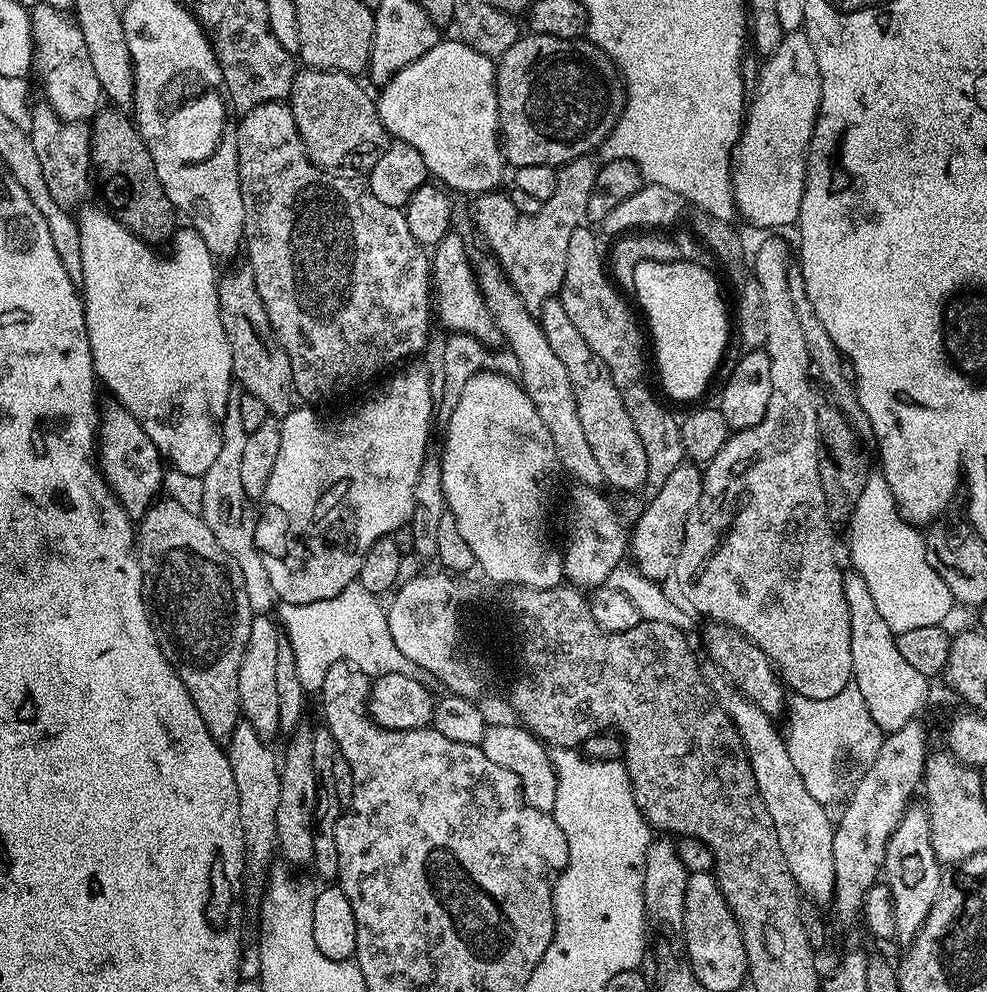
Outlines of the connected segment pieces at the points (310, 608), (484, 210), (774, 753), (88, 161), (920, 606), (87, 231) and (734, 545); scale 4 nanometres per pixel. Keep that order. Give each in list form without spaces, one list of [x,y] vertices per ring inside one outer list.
[[[358,582],[346,586],[334,598],[326,598],[322,602],[309,604],[281,603],[279,623],[282,625],[283,635],[293,647],[294,660],[297,663],[297,674],[301,678],[305,690],[319,690],[326,670],[334,662],[343,660],[362,670],[369,678],[375,678],[391,672],[408,672],[410,663],[398,650],[388,625],[388,614],[385,605],[379,604],[373,593],[366,591]]]
[[[592,154],[579,156],[563,165],[556,173],[554,194],[541,203],[538,214],[533,216],[517,214],[511,199],[499,200],[495,191],[475,197],[476,224],[485,242],[492,247],[491,255],[512,283],[512,289],[530,310],[538,310],[559,293],[562,278],[566,274],[566,250],[570,248],[570,234],[574,234],[574,230],[585,223],[600,166],[601,161]]]
[[[720,680],[711,681],[712,690],[746,746],[760,797],[766,802],[766,810],[770,810],[770,818],[774,818],[774,830],[778,830],[778,846],[782,846],[786,866],[790,866],[794,882],[812,904],[831,905],[836,894],[833,817],[828,817],[829,809],[814,799],[798,770],[794,770],[785,737],[781,729],[780,732],[776,729],[777,721],[754,706],[754,702],[747,700],[731,684]]]
[[[47,106],[33,107],[33,126],[30,133],[41,167],[41,176],[46,180],[54,202],[67,210],[76,210],[88,196],[88,175],[93,175],[92,134],[84,124],[71,124],[60,120]]]
[[[869,475],[868,481],[859,489],[847,528],[851,567],[870,588],[870,598],[874,598],[878,614],[882,614],[893,634],[945,623],[948,611],[954,608],[950,586],[942,582],[934,565],[926,558],[924,536],[916,533],[919,531],[900,516],[883,476]]]
[[[87,207],[79,209],[78,223],[80,226],[80,245],[82,246],[84,317],[86,318],[90,350],[92,351],[92,368],[96,372],[96,379],[103,387],[105,384],[116,395],[113,396],[115,403],[122,405],[130,414],[134,414],[134,418],[138,418],[142,430],[146,430],[146,434],[150,434],[150,442],[154,442],[154,446],[158,446],[161,457],[171,467],[173,464],[184,476],[203,477],[204,473],[210,470],[210,466],[214,466],[222,446],[224,416],[227,413],[229,397],[233,395],[232,386],[234,387],[230,343],[227,341],[226,332],[222,326],[222,318],[219,317],[217,261],[210,254],[206,242],[202,242],[202,234],[198,234],[191,226],[184,226],[181,232],[179,229],[175,233],[174,239],[171,241],[171,244],[173,243],[172,257],[169,260],[159,260],[152,253],[154,251],[153,245],[133,232],[131,228],[120,223],[115,215],[107,216],[100,208]]]
[[[768,234],[756,252],[756,279],[762,286],[762,302],[766,302],[766,342],[764,348],[770,358],[772,367],[772,389],[770,400],[764,411],[764,416],[752,428],[742,428],[733,431],[727,442],[722,446],[712,460],[707,461],[700,481],[700,497],[688,520],[684,524],[684,538],[680,541],[680,553],[676,559],[674,580],[680,583],[680,592],[692,603],[692,608],[702,615],[708,616],[709,621],[727,624],[730,628],[744,633],[753,644],[762,649],[772,660],[773,665],[782,673],[782,679],[789,689],[796,691],[797,697],[805,700],[825,700],[834,698],[853,679],[852,675],[852,638],[850,634],[850,610],[844,593],[844,576],[836,565],[836,552],[832,549],[832,532],[828,507],[824,501],[824,485],[820,476],[820,456],[822,445],[818,430],[818,399],[812,393],[810,361],[806,350],[806,338],[802,334],[802,325],[794,314],[794,302],[790,302],[790,286],[788,285],[788,244],[783,235]]]

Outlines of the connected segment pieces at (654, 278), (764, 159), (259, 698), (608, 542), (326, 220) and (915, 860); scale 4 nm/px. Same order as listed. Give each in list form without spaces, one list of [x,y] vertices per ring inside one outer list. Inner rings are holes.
[[[638,262],[634,270],[632,288],[640,299],[640,308],[648,319],[648,328],[652,331],[652,344],[656,347],[656,368],[660,371],[660,384],[672,400],[696,400],[708,388],[720,359],[724,356],[724,347],[728,344],[730,332],[730,312],[724,309],[724,300],[720,297],[720,284],[716,276],[700,262]]]
[[[801,30],[798,32],[786,32],[782,38],[782,42],[759,65],[759,76],[754,85],[754,91],[750,96],[750,103],[746,108],[746,115],[742,125],[742,131],[736,147],[732,153],[730,161],[730,179],[732,182],[732,201],[736,203],[736,211],[742,217],[745,216],[750,223],[756,228],[768,228],[764,230],[784,230],[780,228],[788,228],[797,223],[800,218],[800,207],[802,206],[802,194],[804,193],[804,165],[808,155],[808,147],[812,141],[812,131],[816,125],[816,115],[820,109],[820,71],[818,70],[818,58],[814,58],[814,46],[810,46],[810,38],[807,32]]]
[[[253,615],[250,638],[242,654],[242,666],[238,670],[238,694],[243,719],[265,738],[272,738],[272,735],[280,732],[276,673],[281,639],[281,629],[271,615]]]
[[[576,486],[568,496],[568,513],[564,516],[564,552],[562,563],[564,566],[564,580],[569,585],[580,590],[600,590],[612,579],[612,572],[621,567],[620,560],[626,556],[626,528],[620,525],[612,504],[606,497],[592,486]]]
[[[281,102],[281,103],[279,103],[279,104],[263,104],[263,105],[262,105],[262,106],[258,106],[258,107],[257,107],[257,108],[255,108],[255,109],[254,109],[254,110],[250,110],[250,111],[249,111],[249,112],[245,112],[245,113],[243,113],[243,116],[242,116],[242,119],[241,119],[241,120],[244,120],[244,121],[242,121],[242,122],[241,122],[241,124],[240,124],[240,129],[238,129],[238,130],[237,130],[237,132],[236,132],[236,141],[234,141],[234,147],[235,147],[235,150],[236,150],[236,153],[237,153],[237,154],[238,154],[238,166],[239,166],[239,167],[240,167],[240,189],[241,189],[241,190],[242,190],[242,206],[243,206],[243,207],[244,207],[244,242],[243,242],[243,247],[244,247],[244,248],[245,248],[245,249],[246,249],[246,252],[247,252],[247,248],[248,248],[248,260],[249,260],[249,262],[250,262],[250,263],[248,263],[248,264],[249,264],[249,265],[250,265],[250,269],[251,269],[251,272],[252,272],[252,274],[253,274],[253,278],[254,278],[254,282],[256,282],[256,283],[257,283],[257,290],[258,290],[258,294],[260,294],[260,295],[261,295],[261,300],[262,300],[262,306],[264,306],[264,307],[265,307],[265,310],[266,310],[266,314],[268,314],[268,315],[269,315],[269,322],[270,322],[270,326],[271,326],[271,327],[272,327],[272,334],[273,334],[273,336],[274,336],[274,337],[275,337],[275,338],[276,338],[276,340],[277,340],[277,342],[278,342],[278,343],[279,343],[279,344],[280,344],[280,345],[281,345],[281,347],[283,347],[283,348],[284,348],[284,350],[285,350],[285,353],[286,353],[286,355],[288,355],[288,356],[289,356],[289,360],[290,360],[290,366],[292,366],[292,367],[293,367],[293,386],[294,386],[294,388],[295,388],[295,395],[296,395],[296,396],[297,396],[297,397],[299,397],[299,399],[300,399],[300,400],[301,400],[301,398],[302,398],[302,399],[304,399],[304,400],[301,400],[301,401],[304,401],[304,402],[307,402],[307,403],[308,403],[308,404],[309,404],[309,405],[312,405],[312,406],[317,406],[317,405],[316,405],[316,404],[328,404],[328,403],[330,403],[330,402],[331,402],[331,400],[336,400],[336,399],[338,399],[338,398],[339,398],[339,396],[344,396],[344,395],[346,395],[346,394],[347,394],[347,392],[348,392],[348,391],[350,391],[350,390],[351,390],[351,388],[356,388],[356,387],[358,387],[358,386],[359,386],[359,384],[364,384],[364,383],[366,383],[366,382],[367,382],[367,380],[368,380],[368,379],[370,379],[370,378],[371,378],[371,376],[376,376],[376,375],[378,375],[378,374],[379,374],[379,372],[380,372],[380,371],[382,371],[382,370],[383,370],[383,368],[388,368],[388,367],[390,367],[390,366],[391,366],[391,364],[396,364],[396,363],[397,363],[397,364],[396,364],[396,365],[399,365],[399,364],[400,364],[400,363],[401,363],[401,362],[404,362],[404,361],[400,361],[400,362],[399,362],[399,360],[404,360],[404,359],[406,359],[406,358],[407,358],[407,356],[412,356],[412,355],[414,355],[414,354],[415,354],[415,352],[417,352],[417,354],[420,354],[420,353],[423,353],[423,352],[424,352],[424,351],[425,351],[425,348],[426,348],[426,345],[427,345],[427,343],[428,343],[428,341],[429,341],[429,339],[430,339],[430,333],[428,333],[428,312],[429,312],[429,316],[430,316],[430,297],[431,297],[431,296],[432,296],[432,295],[433,295],[433,292],[434,292],[434,285],[433,285],[433,283],[432,283],[432,269],[431,269],[431,267],[430,267],[430,256],[429,256],[429,253],[427,253],[427,254],[426,254],[426,253],[424,253],[424,252],[427,252],[427,251],[426,251],[426,248],[425,248],[425,245],[423,245],[423,244],[420,244],[420,243],[418,243],[418,241],[417,241],[417,240],[416,240],[416,239],[415,239],[415,238],[414,238],[414,234],[410,234],[410,226],[406,226],[406,218],[405,218],[405,217],[404,217],[404,213],[403,213],[403,211],[401,211],[401,209],[399,209],[399,208],[395,208],[395,207],[394,207],[394,206],[386,206],[386,202],[378,202],[378,198],[374,198],[374,194],[373,194],[373,193],[372,193],[372,191],[371,191],[371,190],[370,190],[370,189],[369,189],[369,188],[367,188],[367,186],[365,186],[365,185],[364,185],[364,184],[363,184],[363,183],[361,183],[361,181],[360,181],[360,184],[359,184],[359,182],[358,182],[358,181],[356,181],[356,180],[359,180],[359,179],[356,179],[356,178],[353,178],[353,177],[352,177],[352,176],[351,176],[351,175],[348,175],[348,174],[333,174],[333,173],[332,173],[332,172],[331,172],[331,171],[328,171],[328,170],[325,170],[325,169],[322,169],[322,168],[318,168],[318,167],[316,167],[316,165],[315,165],[315,164],[313,164],[313,163],[312,163],[312,159],[310,159],[310,158],[309,158],[309,157],[308,157],[308,156],[307,156],[307,155],[306,155],[306,153],[304,153],[304,145],[303,145],[303,144],[301,144],[301,143],[299,143],[299,142],[298,142],[298,126],[297,126],[297,125],[296,125],[296,123],[295,123],[295,122],[294,122],[294,114],[293,114],[293,113],[292,113],[292,110],[291,110],[291,107],[289,107],[289,105],[288,105],[288,104],[287,104],[287,103],[284,103],[284,102]]]
[[[910,806],[889,838],[882,867],[883,879],[891,888],[892,912],[896,922],[894,936],[896,940],[901,940],[901,945],[911,944],[912,939],[919,934],[924,919],[934,906],[934,898],[938,898],[941,875],[942,862],[934,854],[927,811],[923,807]]]

